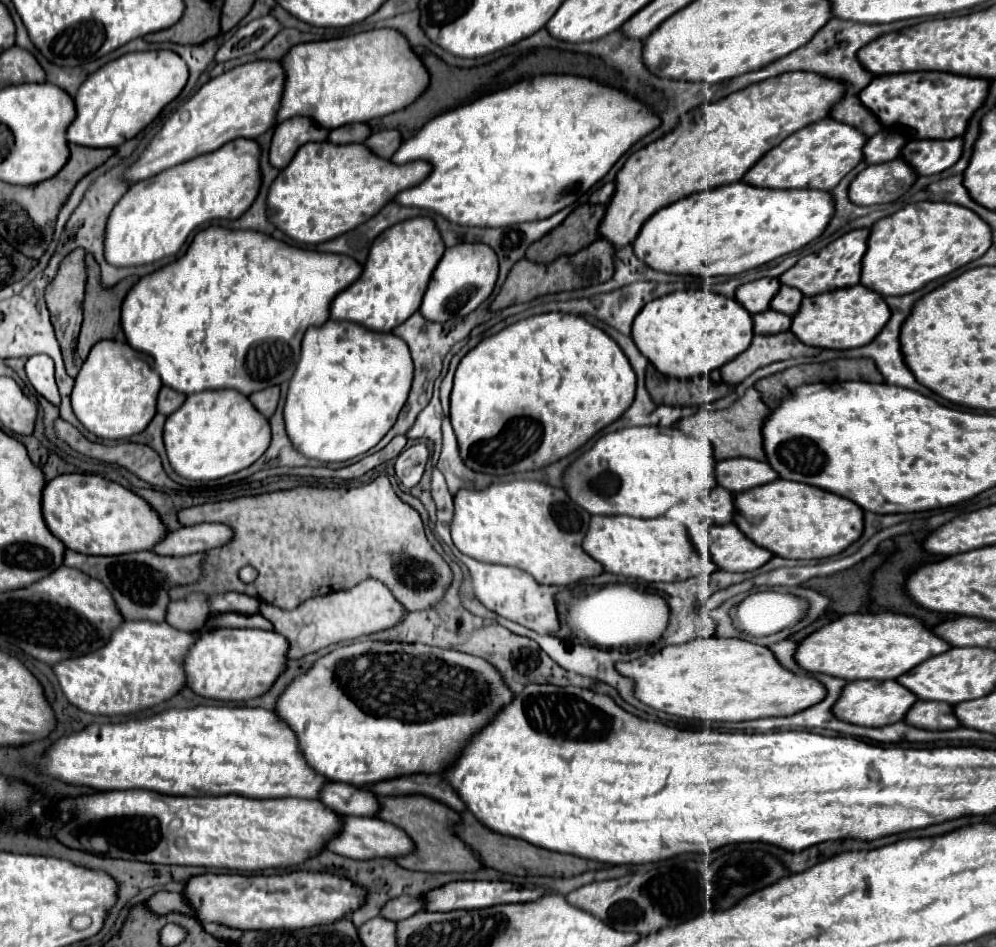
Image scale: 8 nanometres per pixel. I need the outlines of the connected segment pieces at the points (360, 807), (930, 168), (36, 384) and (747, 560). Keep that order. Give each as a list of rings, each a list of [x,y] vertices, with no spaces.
[[[327,782],[319,792],[319,800],[339,816],[375,816],[379,808],[375,794],[341,782]]]
[[[963,138],[951,140],[911,140],[903,148],[903,158],[921,176],[939,174],[951,168],[963,152]]]
[[[35,354],[27,360],[25,364],[25,372],[27,378],[31,382],[31,386],[43,396],[47,398],[51,404],[59,404],[59,392],[57,392],[57,384],[53,378],[53,362],[47,354]]]
[[[735,524],[709,526],[707,550],[719,570],[749,572],[763,566],[773,554],[747,540]]]

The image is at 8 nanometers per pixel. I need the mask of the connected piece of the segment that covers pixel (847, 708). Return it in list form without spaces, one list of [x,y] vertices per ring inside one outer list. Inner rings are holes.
[[[855,680],[855,682],[845,684],[845,688],[839,696],[839,702],[835,702],[831,712],[835,718],[857,724],[857,726],[885,726],[885,724],[903,720],[905,712],[915,702],[917,702],[917,698],[911,698],[911,692],[903,690],[895,680],[887,680],[887,682]]]

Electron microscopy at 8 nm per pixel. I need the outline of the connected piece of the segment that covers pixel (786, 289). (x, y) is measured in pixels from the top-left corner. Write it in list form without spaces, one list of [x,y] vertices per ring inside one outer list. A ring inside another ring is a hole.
[[[781,286],[779,292],[775,294],[775,298],[771,300],[771,308],[773,310],[779,310],[783,314],[795,314],[801,306],[801,300],[803,300],[803,294],[791,286]]]

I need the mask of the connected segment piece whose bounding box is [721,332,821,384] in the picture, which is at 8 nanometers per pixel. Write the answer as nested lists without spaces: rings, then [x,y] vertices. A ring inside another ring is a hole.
[[[791,332],[755,334],[751,346],[737,358],[721,366],[721,378],[727,384],[743,382],[751,372],[779,360],[797,356],[817,356],[821,350],[799,342]]]

